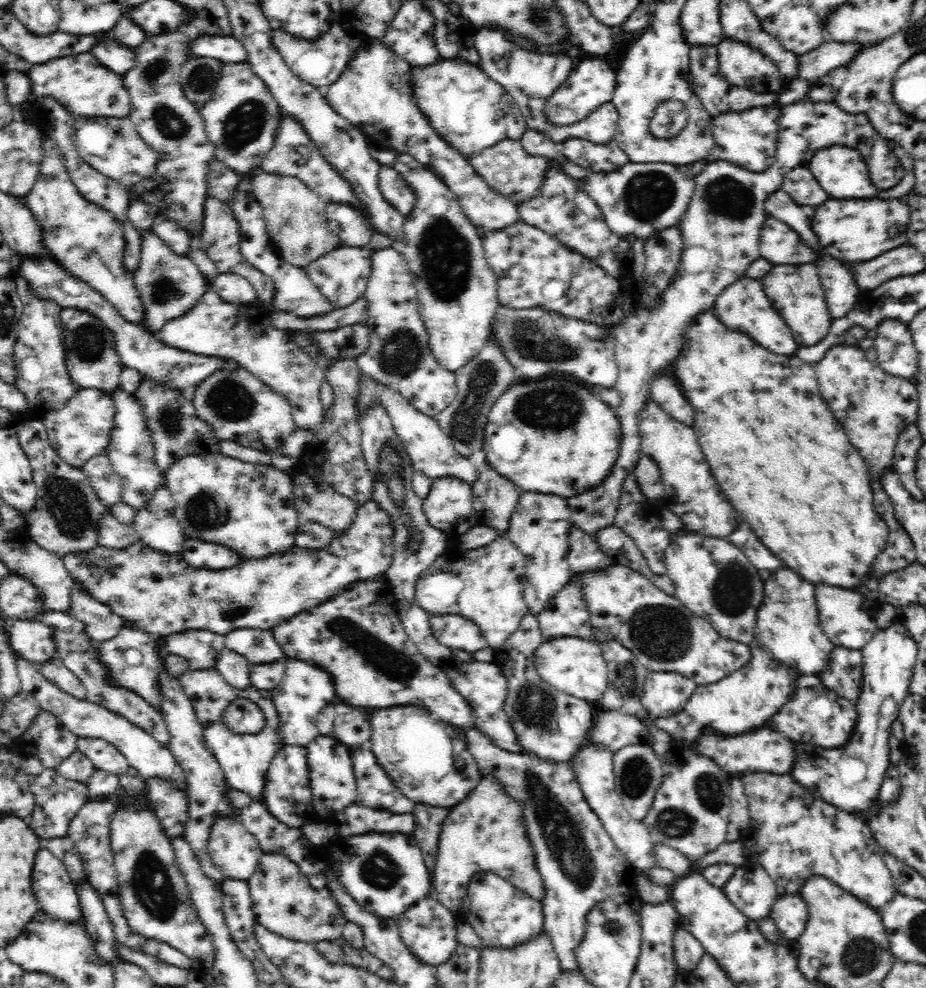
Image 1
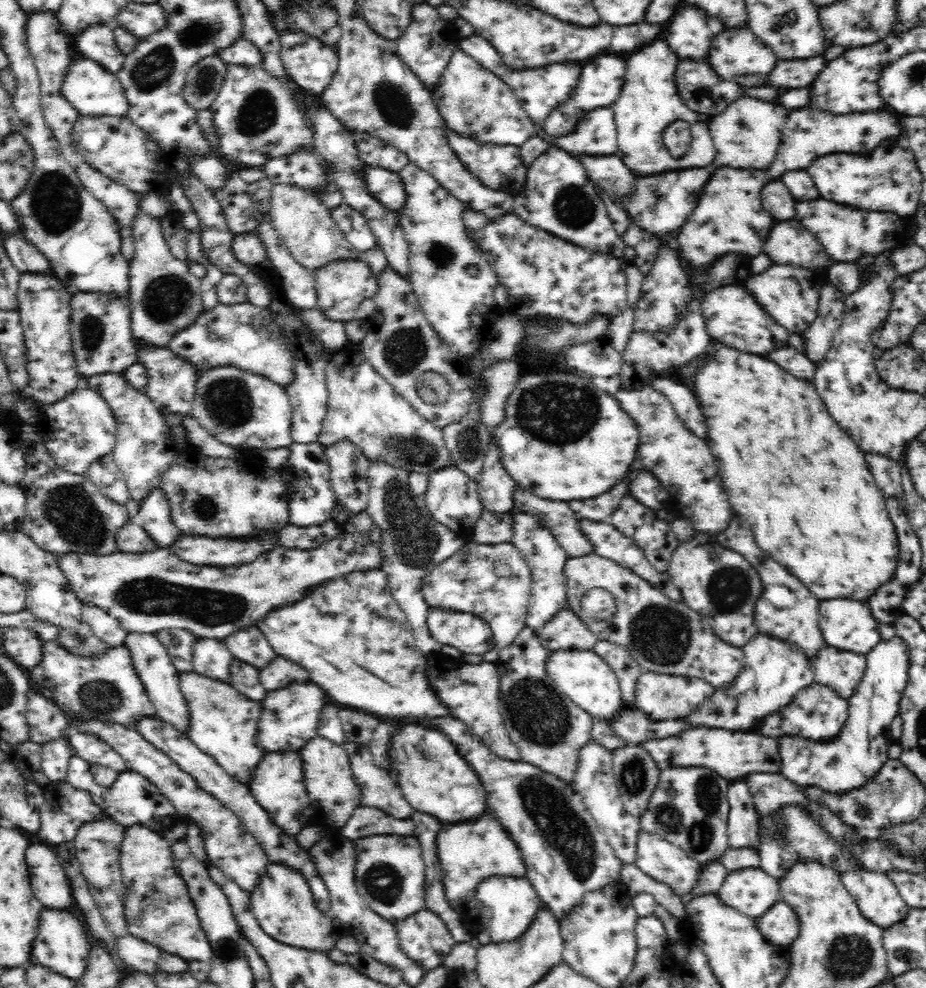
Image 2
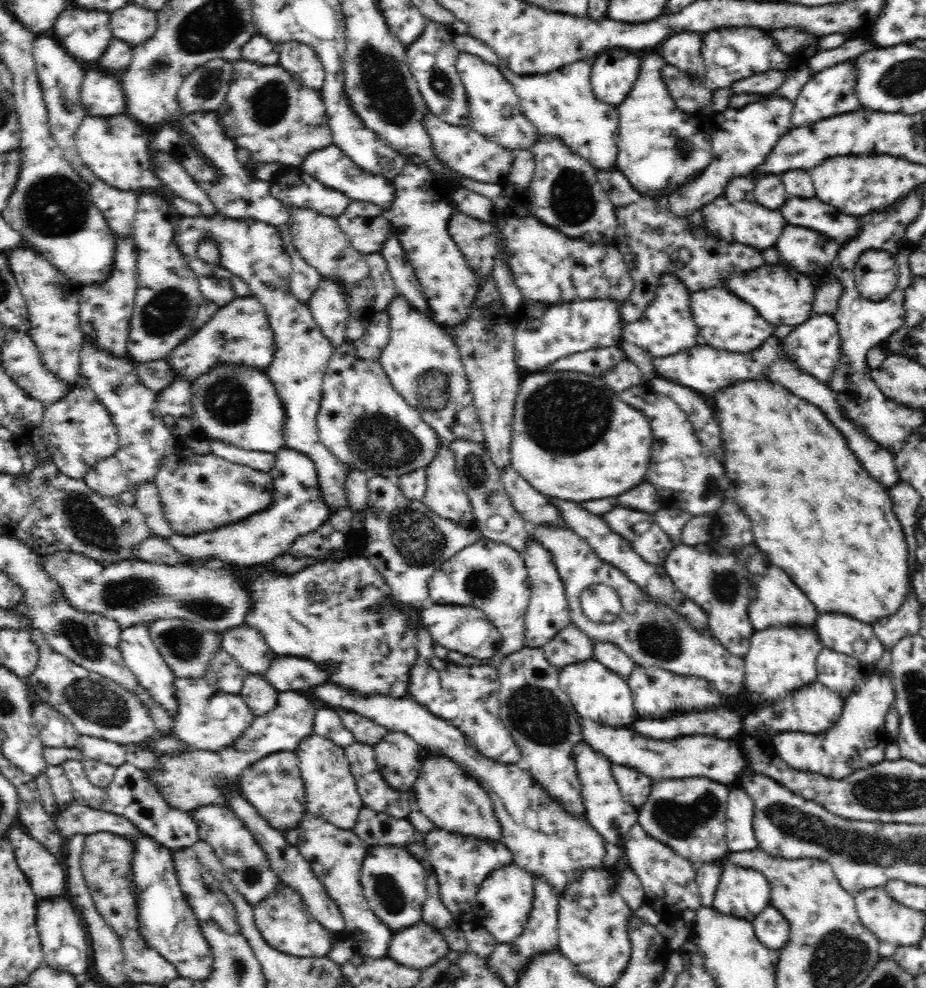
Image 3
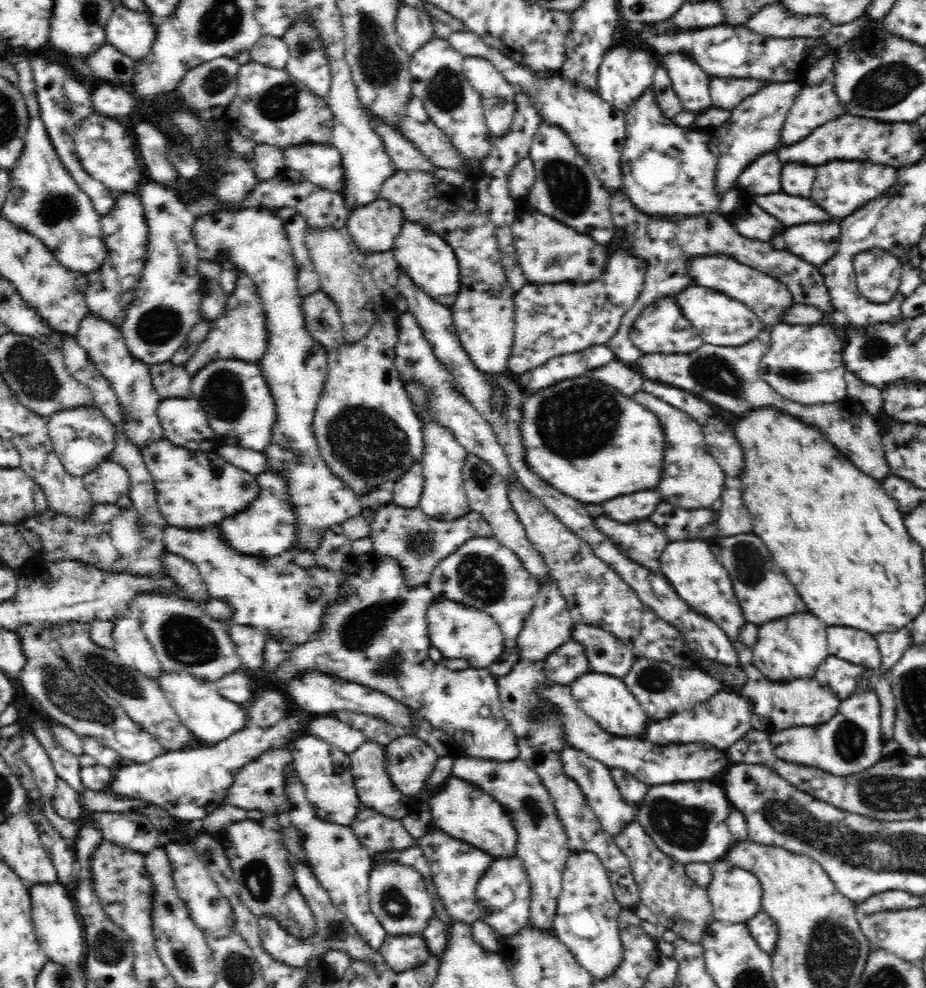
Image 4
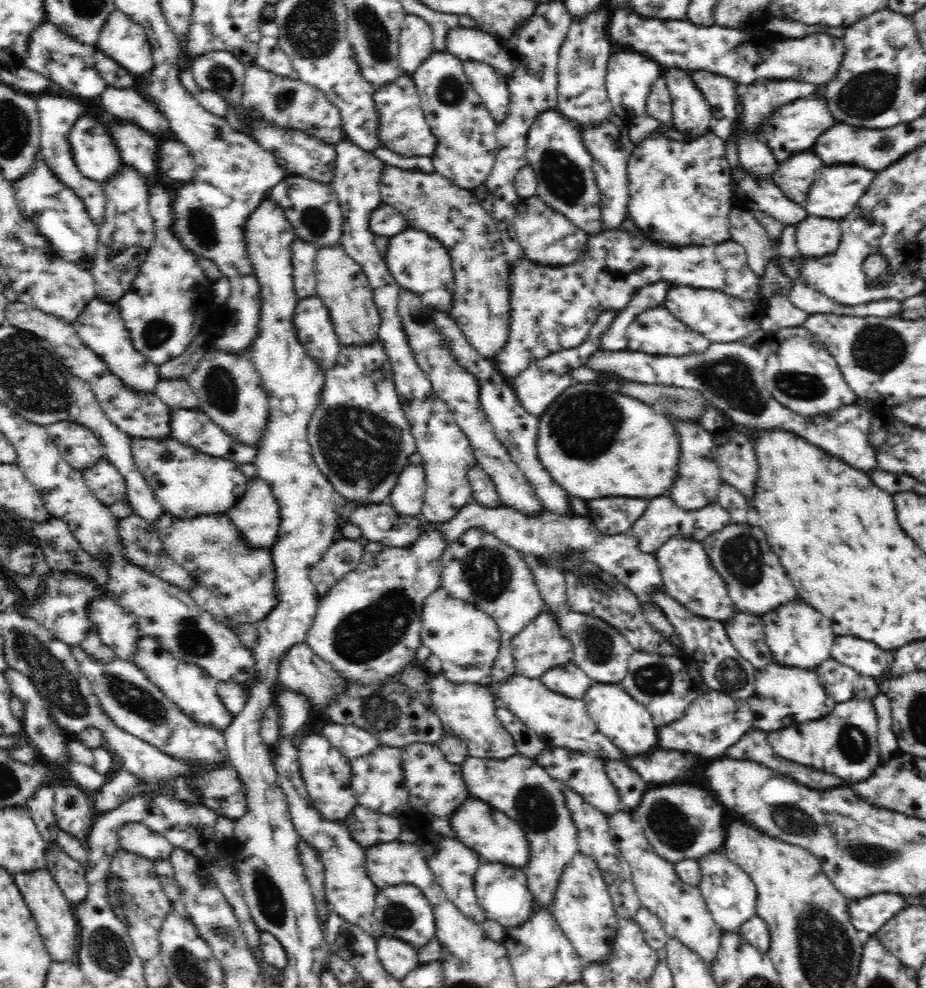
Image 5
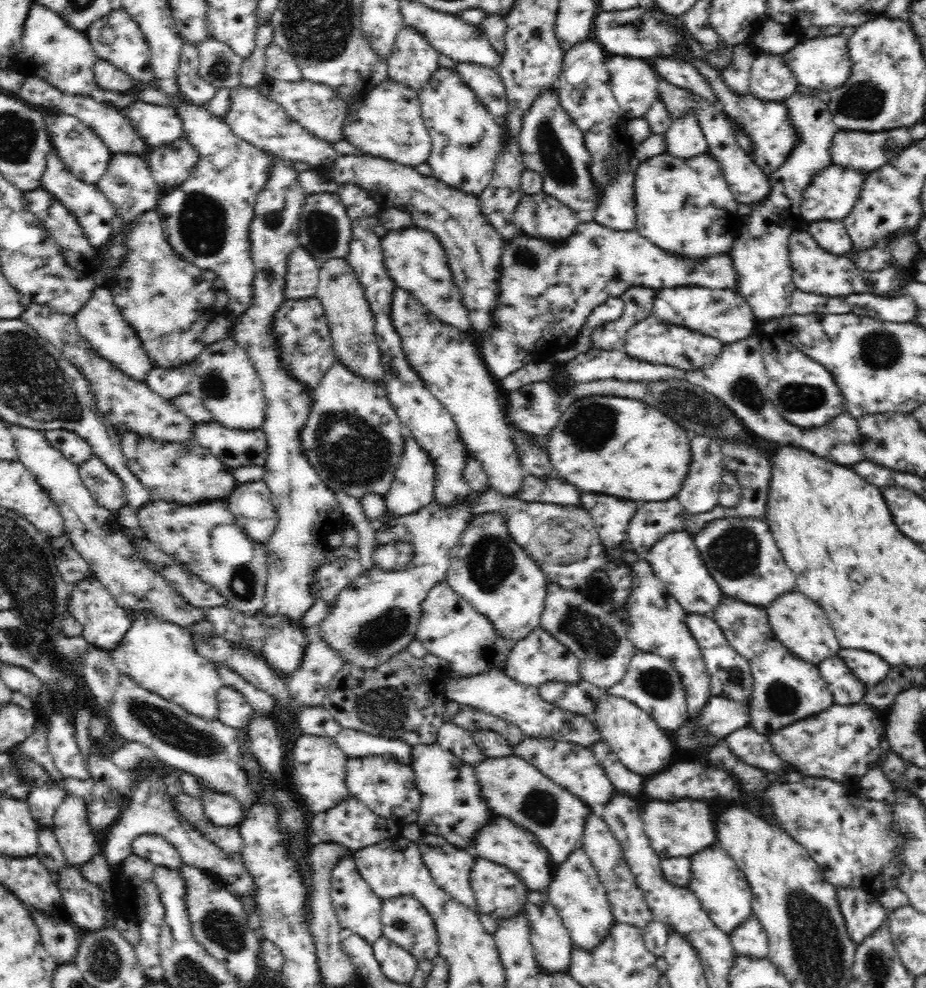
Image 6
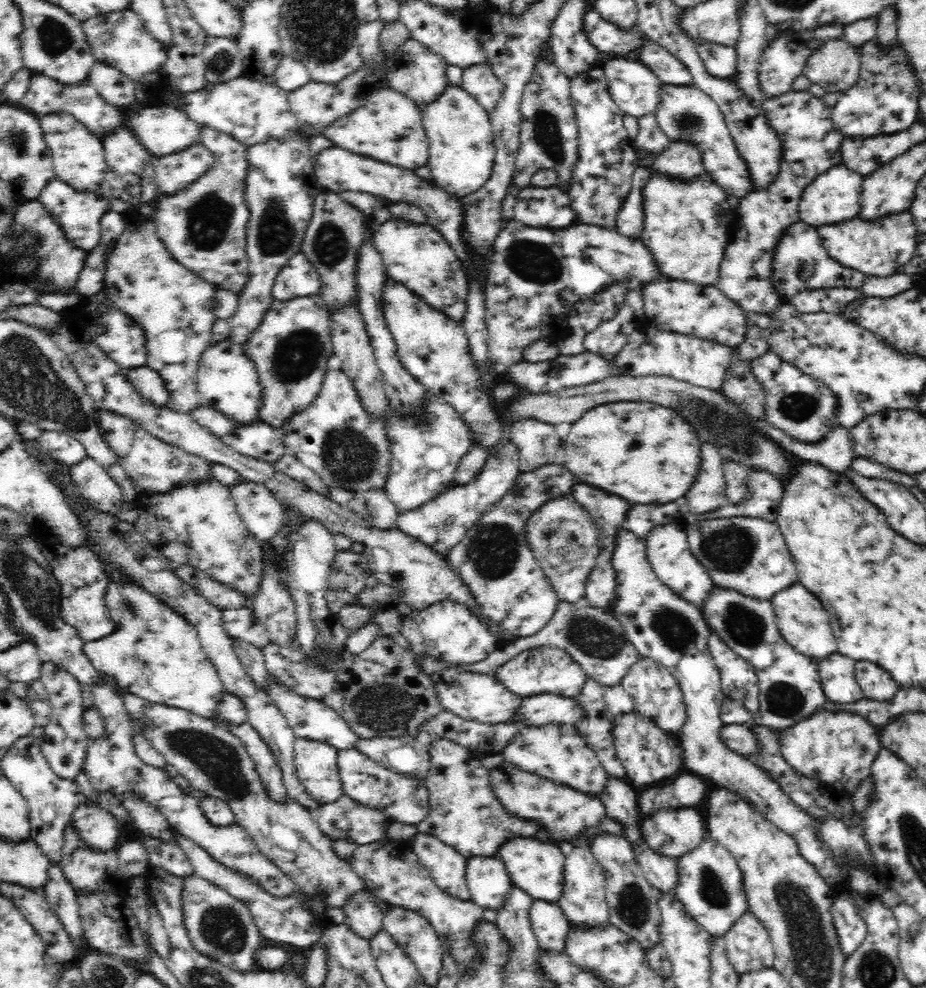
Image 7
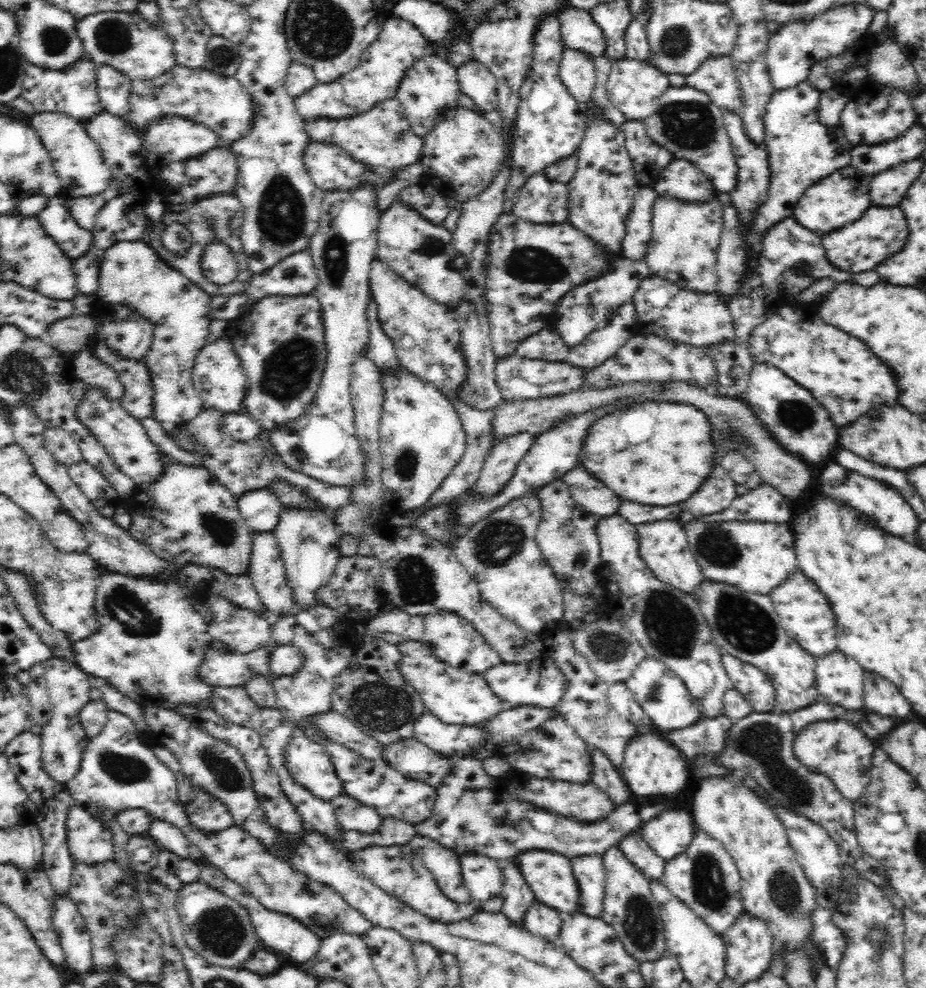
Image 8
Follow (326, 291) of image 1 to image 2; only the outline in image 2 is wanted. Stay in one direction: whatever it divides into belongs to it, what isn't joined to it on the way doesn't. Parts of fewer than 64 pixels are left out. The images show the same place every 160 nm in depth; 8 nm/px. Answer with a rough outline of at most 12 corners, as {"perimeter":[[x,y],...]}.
{"perimeter":[[361,259],[313,271],[316,308],[330,321],[354,320],[378,290]]}

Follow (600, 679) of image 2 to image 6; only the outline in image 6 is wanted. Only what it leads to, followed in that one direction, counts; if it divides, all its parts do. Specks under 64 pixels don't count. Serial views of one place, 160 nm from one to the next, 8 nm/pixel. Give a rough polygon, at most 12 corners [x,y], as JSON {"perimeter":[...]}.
{"perimeter":[[604,694],[592,719],[628,770],[646,778],[676,754],[634,703]]}

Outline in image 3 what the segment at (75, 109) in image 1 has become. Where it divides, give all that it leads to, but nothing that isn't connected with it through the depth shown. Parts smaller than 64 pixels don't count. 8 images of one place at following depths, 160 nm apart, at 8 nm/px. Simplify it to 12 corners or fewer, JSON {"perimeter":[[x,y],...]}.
{"perimeter":[[88,72],[82,106],[88,116],[126,112],[117,77]]}

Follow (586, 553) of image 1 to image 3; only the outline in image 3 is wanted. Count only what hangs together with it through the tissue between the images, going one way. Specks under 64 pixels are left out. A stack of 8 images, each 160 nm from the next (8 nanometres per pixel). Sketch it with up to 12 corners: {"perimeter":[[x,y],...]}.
{"perimeter":[[511,464],[501,481],[528,523],[565,526],[550,499]]}

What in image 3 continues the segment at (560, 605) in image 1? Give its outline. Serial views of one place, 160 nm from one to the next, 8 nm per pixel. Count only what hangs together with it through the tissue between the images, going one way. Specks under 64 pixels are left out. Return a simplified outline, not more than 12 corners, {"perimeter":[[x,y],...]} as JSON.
{"perimeter":[[571,623],[541,649],[562,670],[592,659],[594,640]]}

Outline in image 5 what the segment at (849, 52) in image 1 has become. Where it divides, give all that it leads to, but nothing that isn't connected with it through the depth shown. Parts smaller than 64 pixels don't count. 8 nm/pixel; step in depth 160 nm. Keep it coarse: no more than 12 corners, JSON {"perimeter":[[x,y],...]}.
{"perimeter":[[702,70],[687,71],[711,109],[709,130],[726,142],[726,161],[740,165],[732,136],[737,86]]}

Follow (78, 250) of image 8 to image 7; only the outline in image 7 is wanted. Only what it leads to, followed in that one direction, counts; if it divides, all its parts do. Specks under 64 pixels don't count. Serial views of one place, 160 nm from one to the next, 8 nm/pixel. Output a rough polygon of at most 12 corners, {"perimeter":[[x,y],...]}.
{"perimeter":[[54,178],[41,202],[70,245],[98,246],[102,216],[98,192],[77,191]]}

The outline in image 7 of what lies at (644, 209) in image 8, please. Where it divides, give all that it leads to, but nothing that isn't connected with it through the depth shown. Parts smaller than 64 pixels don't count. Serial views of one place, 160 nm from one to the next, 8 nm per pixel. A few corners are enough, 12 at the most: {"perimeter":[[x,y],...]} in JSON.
{"perimeter":[[648,167],[638,168],[615,230],[641,239],[644,226],[643,188]]}

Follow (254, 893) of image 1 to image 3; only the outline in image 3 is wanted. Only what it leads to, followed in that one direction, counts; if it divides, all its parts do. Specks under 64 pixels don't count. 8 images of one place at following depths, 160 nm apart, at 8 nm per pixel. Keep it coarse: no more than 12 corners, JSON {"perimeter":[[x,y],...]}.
{"perimeter":[[283,885],[252,907],[268,946],[326,957],[338,939]]}

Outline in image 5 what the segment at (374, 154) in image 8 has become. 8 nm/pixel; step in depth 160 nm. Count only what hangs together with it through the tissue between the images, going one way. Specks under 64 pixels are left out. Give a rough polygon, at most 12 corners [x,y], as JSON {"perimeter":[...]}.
{"perimeter":[[410,74],[376,88],[382,148],[434,155],[437,139]]}

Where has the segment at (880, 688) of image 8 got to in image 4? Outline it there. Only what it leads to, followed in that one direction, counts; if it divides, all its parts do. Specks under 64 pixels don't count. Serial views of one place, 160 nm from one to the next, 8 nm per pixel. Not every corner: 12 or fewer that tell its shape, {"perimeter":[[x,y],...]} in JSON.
{"perimeter":[[830,625],[829,654],[877,672],[874,635]]}

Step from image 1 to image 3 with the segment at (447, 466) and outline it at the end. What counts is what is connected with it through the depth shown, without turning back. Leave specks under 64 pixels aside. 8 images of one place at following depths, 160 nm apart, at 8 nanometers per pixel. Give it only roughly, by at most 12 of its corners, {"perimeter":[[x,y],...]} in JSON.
{"perimeter":[[387,310],[334,347],[317,431],[347,470],[424,469],[440,438],[380,362]]}

